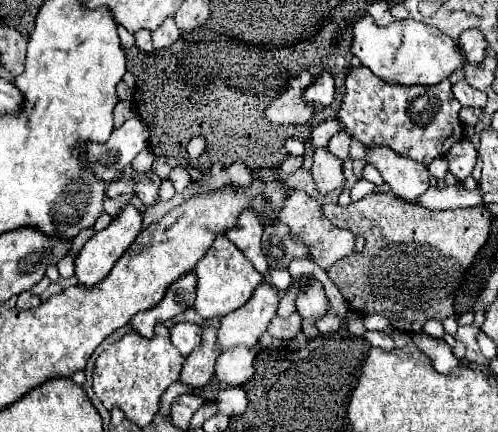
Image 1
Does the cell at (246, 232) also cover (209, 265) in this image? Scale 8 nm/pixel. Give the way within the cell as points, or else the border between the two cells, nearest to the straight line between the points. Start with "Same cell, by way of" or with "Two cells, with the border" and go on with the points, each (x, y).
Two cells, with the border (225, 234), (228, 240), (246, 258), (249, 258), (254, 268), (257, 268), (257, 271), (263, 275)

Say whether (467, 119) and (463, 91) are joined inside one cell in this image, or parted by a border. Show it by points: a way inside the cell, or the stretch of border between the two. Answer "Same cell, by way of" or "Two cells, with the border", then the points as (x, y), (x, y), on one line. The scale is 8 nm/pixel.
Two cells, with the border (463, 107), (469, 106), (481, 109)

